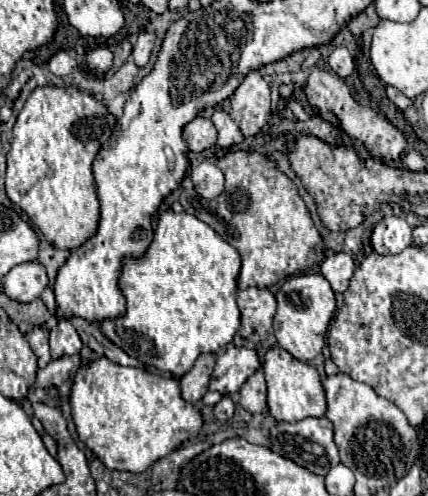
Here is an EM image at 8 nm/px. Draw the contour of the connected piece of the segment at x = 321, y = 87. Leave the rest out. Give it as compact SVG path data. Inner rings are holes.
M327 68L311 70L307 78L307 100L311 106L315 106L321 118L339 125L339 128L345 130L351 138L361 140L373 156L381 156L385 160L399 160L401 152L407 146L403 134L387 118L379 116L373 108L361 106L359 102L355 102L349 86L335 72L329 72Z

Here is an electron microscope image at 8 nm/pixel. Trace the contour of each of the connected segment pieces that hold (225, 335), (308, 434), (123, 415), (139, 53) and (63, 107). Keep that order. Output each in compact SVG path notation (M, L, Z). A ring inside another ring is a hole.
M167 210L159 216L153 242L149 244L147 252L139 258L123 258L119 290L127 300L127 310L123 316L103 320L99 324L101 332L115 346L143 364L161 372L171 372L173 376L183 376L191 370L199 354L219 352L233 340L239 328L239 308L235 304L239 268L241 258L237 250L229 246L211 226L187 212L175 214L173 210Z
M303 418L299 422L277 422L269 434L271 450L283 458L293 460L295 464L307 468L317 476L327 476L327 472L339 464L339 450L333 442L333 426L323 418Z
M107 358L91 360L75 374L71 390L71 410L75 410L75 426L85 446L111 470L143 472L159 458L177 450L183 442L197 438L203 426L203 414L191 402L181 398L179 380L173 376L151 374L143 368L117 366Z
M137 38L135 46L133 46L133 52L131 52L135 64L137 66L145 66L147 60L149 60L151 50L153 50L153 46L147 46L147 38Z
M73 86L35 88L17 116L11 150L7 152L5 192L7 198L29 216L31 224L41 230L41 234L49 240L53 248L75 250L97 230L99 200L93 186L91 162L95 160L99 148L109 140L113 126L115 126L115 116L107 112L105 104Z

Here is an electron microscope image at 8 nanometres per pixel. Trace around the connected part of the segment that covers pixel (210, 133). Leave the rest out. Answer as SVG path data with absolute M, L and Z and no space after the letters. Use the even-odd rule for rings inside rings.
M197 116L193 122L189 122L185 126L183 138L187 140L187 144L193 152L203 152L217 144L217 130L215 130L215 124L211 122L211 118Z

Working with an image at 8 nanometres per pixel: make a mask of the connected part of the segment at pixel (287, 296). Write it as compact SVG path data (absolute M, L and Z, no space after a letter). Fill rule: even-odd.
M321 274L291 276L275 292L275 298L277 298L277 314L273 318L273 328L279 346L285 348L297 360L311 362L321 352L329 322L335 314L335 294L329 282Z

